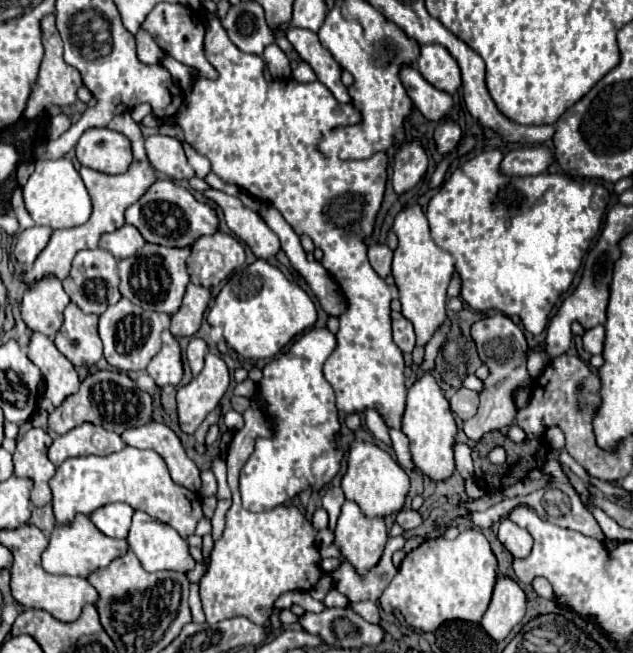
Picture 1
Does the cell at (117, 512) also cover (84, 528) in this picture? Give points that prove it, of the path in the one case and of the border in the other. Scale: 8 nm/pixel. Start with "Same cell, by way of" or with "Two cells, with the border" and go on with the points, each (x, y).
Two cells, with the border (90, 516), (93, 524), (105, 536), (127, 539)

